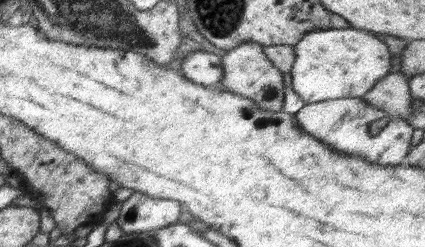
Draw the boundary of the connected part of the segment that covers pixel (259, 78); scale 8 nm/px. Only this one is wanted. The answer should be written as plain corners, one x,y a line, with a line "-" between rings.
246,42
226,51
221,57
221,65
224,70
224,77
218,81
216,87
249,97
256,102
258,108
263,110
276,111
282,109
284,102
283,74
268,60
264,54
263,46
254,42

